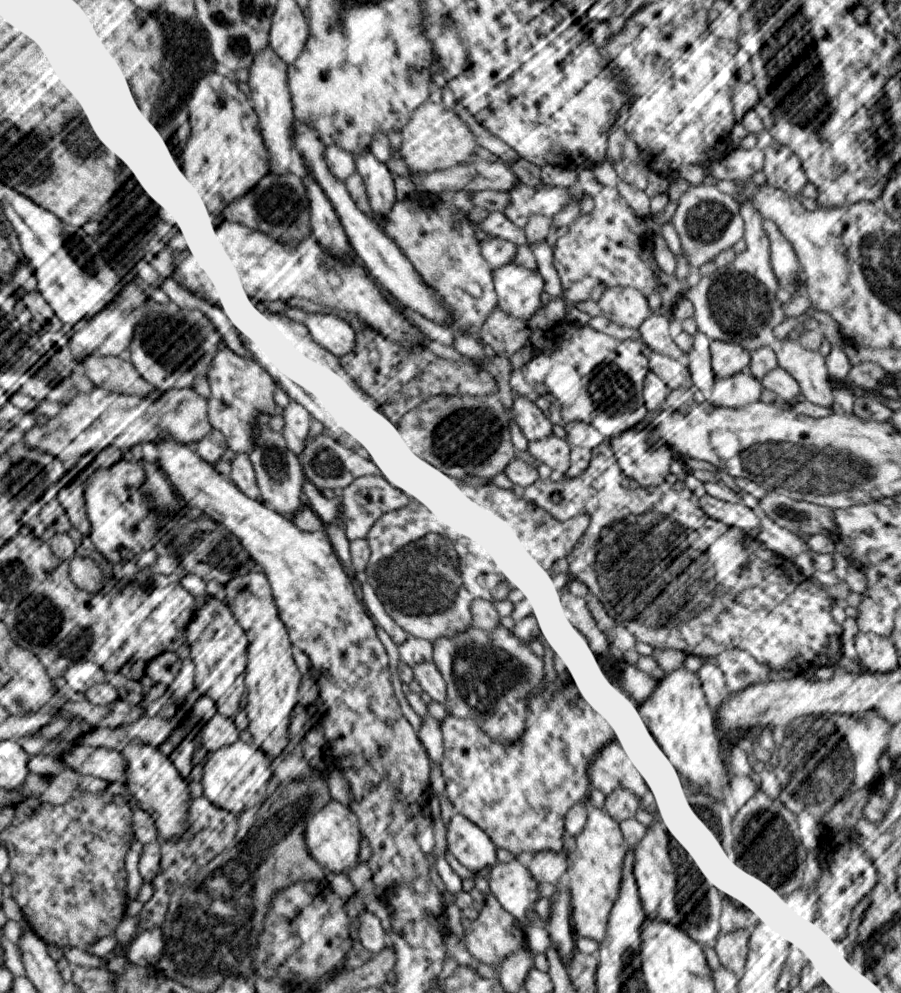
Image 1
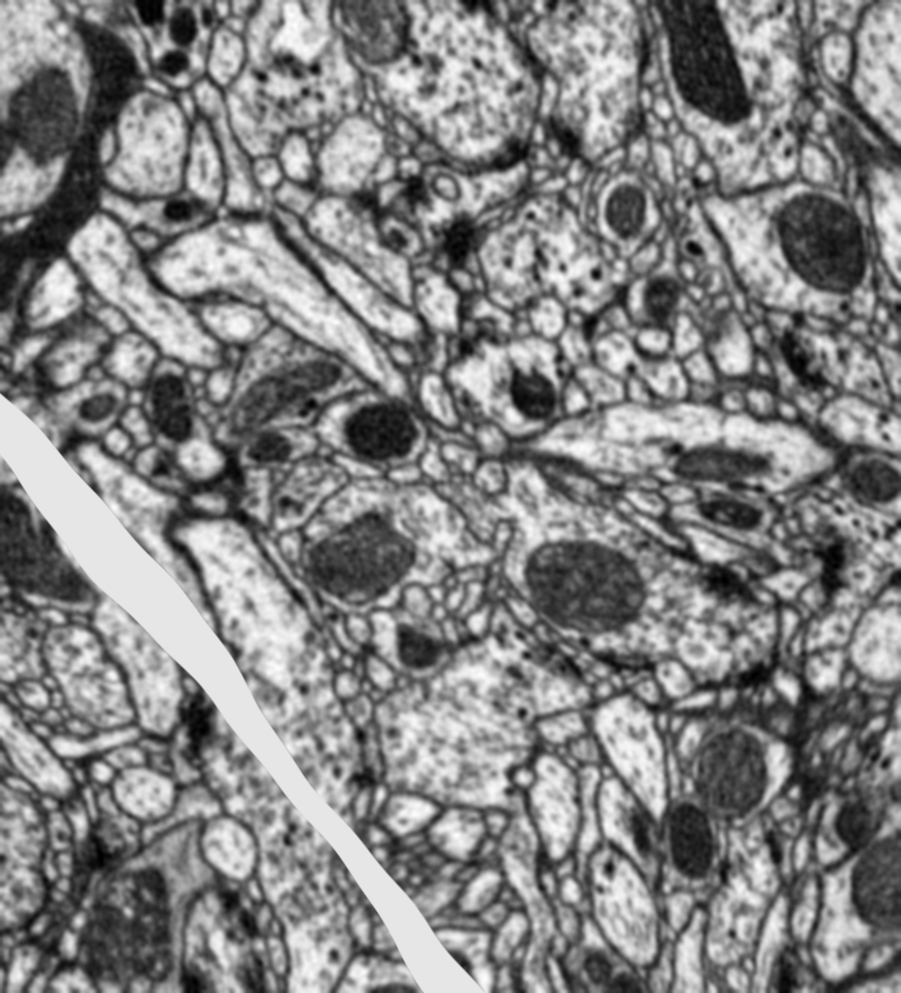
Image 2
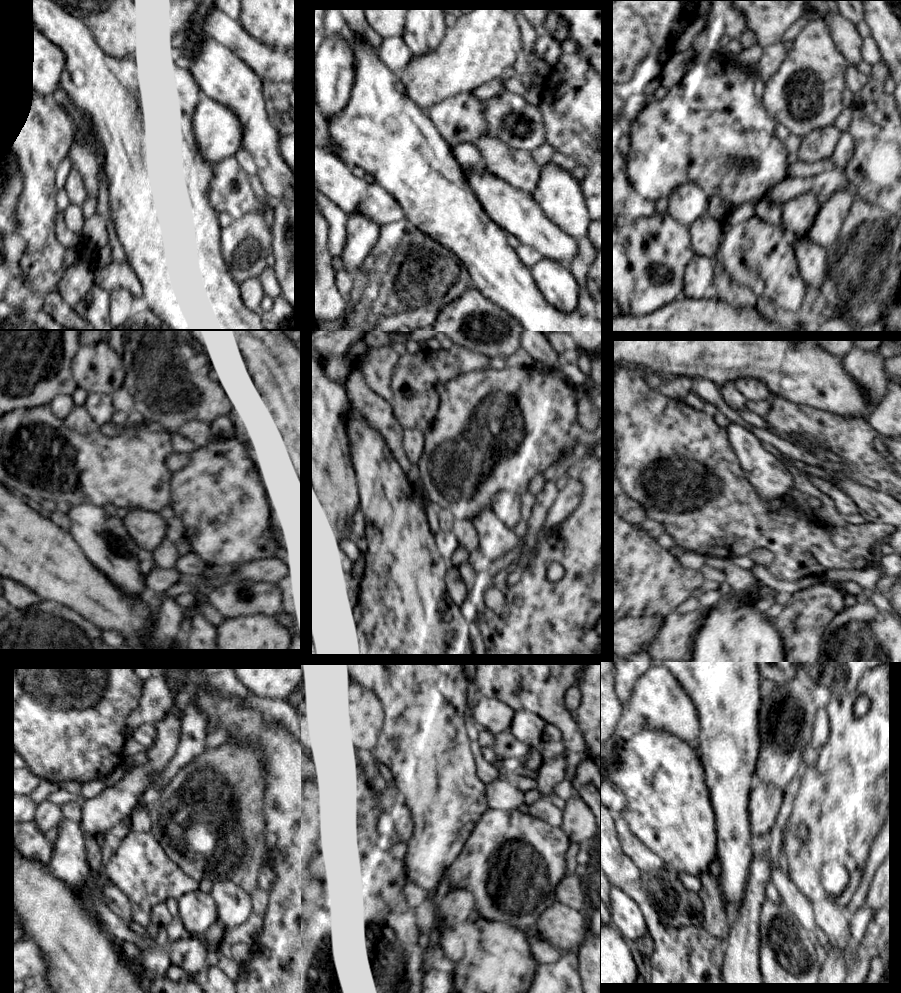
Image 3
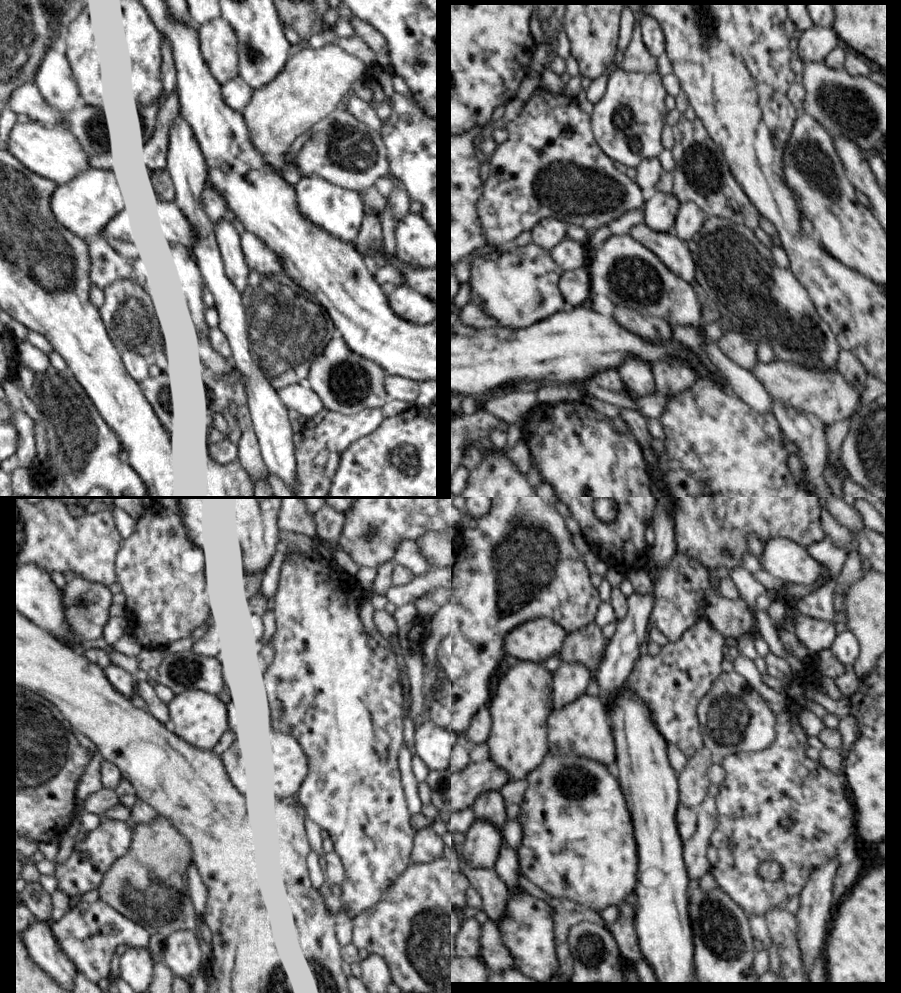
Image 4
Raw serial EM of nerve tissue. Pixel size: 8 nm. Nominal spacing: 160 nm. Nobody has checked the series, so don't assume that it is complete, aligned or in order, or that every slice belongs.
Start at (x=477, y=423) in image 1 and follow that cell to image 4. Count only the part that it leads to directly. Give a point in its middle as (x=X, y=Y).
(x=347, y=383)

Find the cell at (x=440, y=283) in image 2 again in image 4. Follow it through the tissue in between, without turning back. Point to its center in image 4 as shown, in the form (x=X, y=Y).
(x=416, y=243)

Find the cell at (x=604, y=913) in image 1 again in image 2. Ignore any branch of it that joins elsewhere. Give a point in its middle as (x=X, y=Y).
(x=554, y=801)

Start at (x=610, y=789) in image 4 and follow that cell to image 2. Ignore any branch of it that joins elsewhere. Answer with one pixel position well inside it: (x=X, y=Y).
(x=624, y=906)

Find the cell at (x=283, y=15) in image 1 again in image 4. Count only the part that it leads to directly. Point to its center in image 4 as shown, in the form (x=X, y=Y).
(x=204, y=7)

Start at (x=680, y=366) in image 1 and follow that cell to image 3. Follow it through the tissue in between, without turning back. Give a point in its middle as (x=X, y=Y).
(x=739, y=297)

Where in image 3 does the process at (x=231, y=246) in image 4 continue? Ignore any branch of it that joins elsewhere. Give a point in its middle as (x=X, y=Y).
(x=362, y=232)

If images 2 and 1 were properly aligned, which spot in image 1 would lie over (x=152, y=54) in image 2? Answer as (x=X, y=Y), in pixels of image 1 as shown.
(x=213, y=36)

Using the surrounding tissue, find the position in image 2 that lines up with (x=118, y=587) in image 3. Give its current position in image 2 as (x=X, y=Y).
(x=13, y=747)

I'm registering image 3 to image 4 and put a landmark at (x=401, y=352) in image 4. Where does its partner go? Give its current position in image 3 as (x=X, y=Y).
(x=524, y=317)

